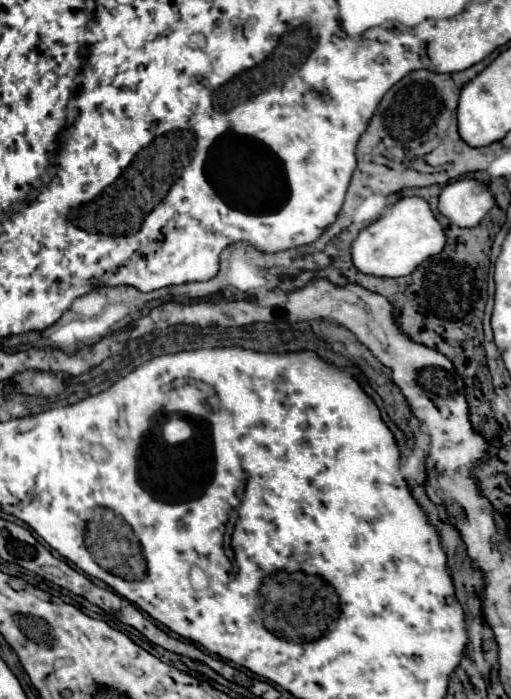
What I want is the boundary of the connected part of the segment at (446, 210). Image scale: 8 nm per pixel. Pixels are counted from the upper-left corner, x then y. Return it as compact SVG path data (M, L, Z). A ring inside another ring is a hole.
M462 178L444 186L438 208L456 226L476 226L494 206L492 190L474 178Z

